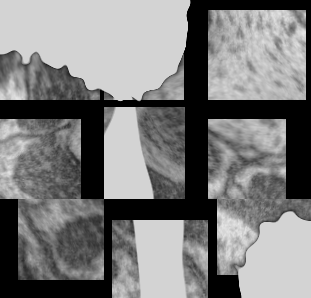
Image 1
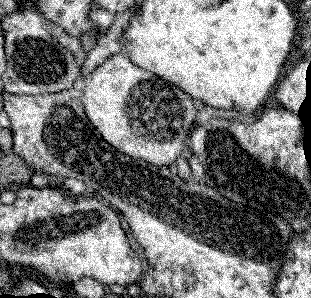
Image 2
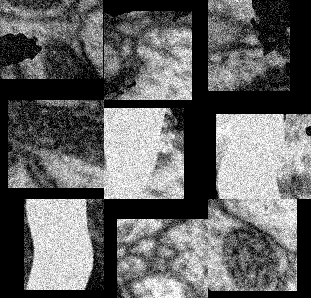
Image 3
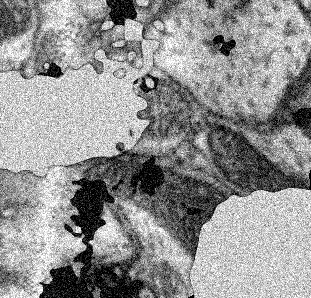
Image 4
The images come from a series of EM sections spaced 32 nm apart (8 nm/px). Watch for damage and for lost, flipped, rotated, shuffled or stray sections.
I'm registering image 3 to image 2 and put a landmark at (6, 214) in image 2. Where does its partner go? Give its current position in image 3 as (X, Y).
(219, 73)

